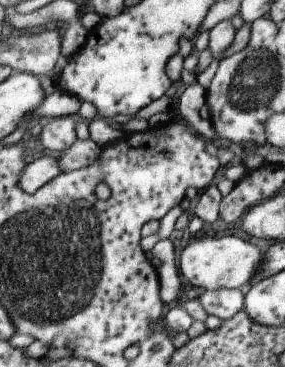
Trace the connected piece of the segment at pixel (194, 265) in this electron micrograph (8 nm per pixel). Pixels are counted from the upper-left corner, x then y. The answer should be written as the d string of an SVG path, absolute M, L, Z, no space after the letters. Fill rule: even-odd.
M203 230L194 235L182 248L177 270L191 286L202 287L206 290L220 288L244 290L247 281L257 272L257 267L261 264L261 253L256 246L234 235L215 237L211 232L208 233L208 230Z

